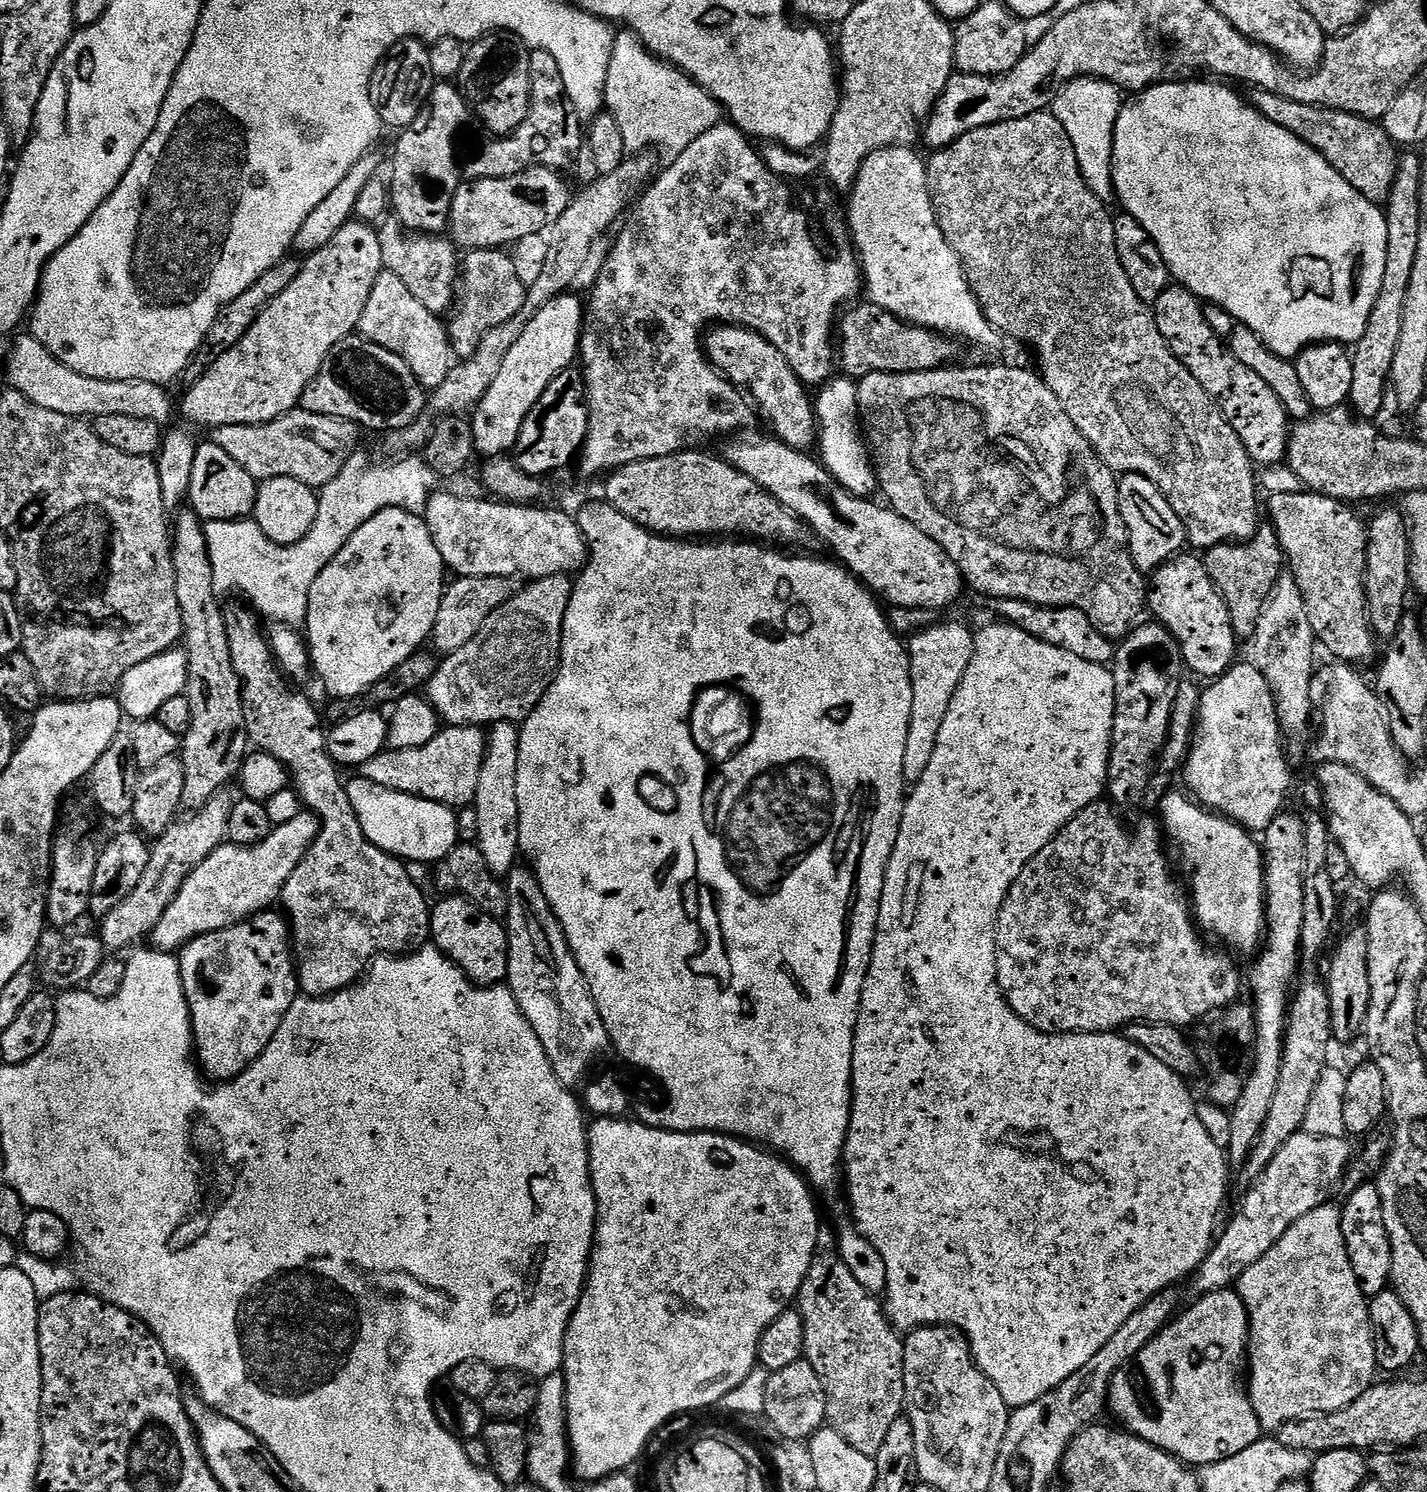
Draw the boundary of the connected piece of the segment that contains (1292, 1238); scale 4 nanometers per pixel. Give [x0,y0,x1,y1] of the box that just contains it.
[1234,1202,1378,1434]

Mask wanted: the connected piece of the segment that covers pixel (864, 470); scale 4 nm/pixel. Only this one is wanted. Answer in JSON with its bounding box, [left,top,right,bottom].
[814,378,878,498]

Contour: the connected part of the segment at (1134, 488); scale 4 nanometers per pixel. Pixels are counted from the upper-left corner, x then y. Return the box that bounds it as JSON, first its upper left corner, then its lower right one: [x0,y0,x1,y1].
[1118,472,1188,574]

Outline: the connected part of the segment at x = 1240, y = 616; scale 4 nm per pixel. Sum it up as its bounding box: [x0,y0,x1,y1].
[1202,526,1286,642]

